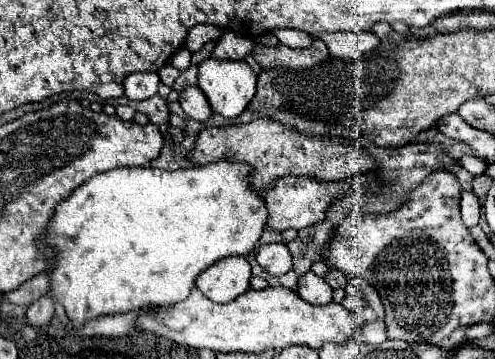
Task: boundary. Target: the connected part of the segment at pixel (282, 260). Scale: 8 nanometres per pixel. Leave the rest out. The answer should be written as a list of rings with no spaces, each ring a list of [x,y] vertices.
[[[269,243],[257,247],[255,261],[269,275],[285,275],[291,269],[291,253],[283,243]]]

